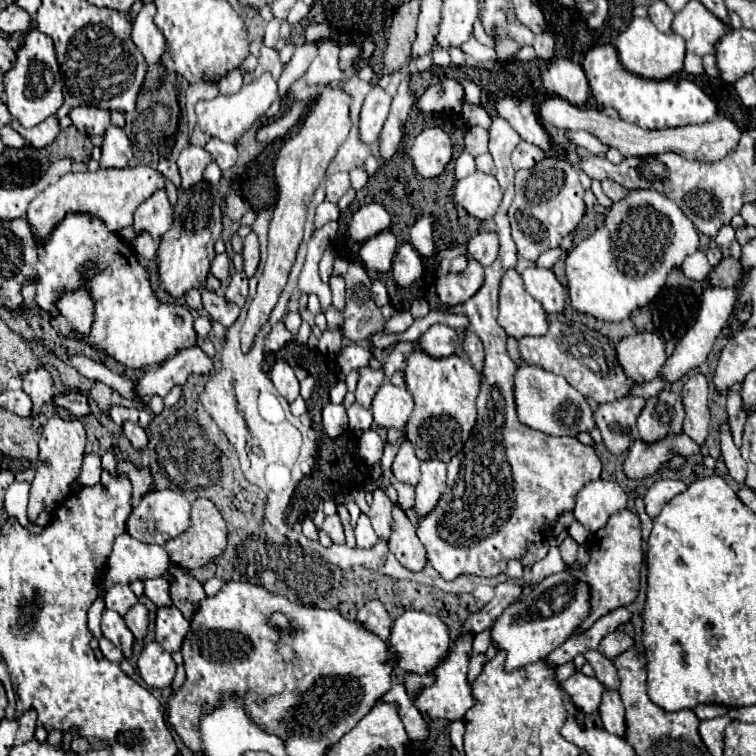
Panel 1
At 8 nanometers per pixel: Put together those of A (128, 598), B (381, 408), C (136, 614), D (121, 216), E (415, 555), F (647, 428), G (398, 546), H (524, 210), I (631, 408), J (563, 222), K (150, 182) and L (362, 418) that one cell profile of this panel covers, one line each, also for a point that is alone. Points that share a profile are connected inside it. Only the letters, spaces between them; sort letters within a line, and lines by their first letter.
A
B
C
D K
E G
F
H J
I
L

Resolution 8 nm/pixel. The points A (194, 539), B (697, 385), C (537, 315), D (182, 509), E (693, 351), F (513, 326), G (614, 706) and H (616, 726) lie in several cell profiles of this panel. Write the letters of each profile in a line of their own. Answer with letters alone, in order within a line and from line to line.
A
B
C F
D
E
G H

